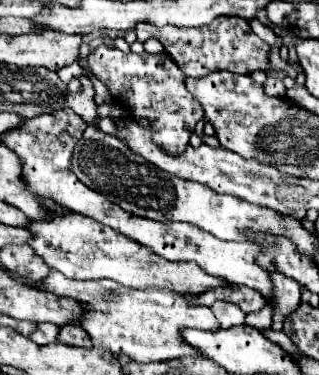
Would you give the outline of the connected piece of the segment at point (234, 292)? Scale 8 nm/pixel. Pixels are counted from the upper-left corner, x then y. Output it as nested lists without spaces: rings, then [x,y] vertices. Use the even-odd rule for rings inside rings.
[[[227,285],[227,289],[211,289],[211,293],[201,293],[201,297],[189,297],[189,293],[181,293],[185,297],[185,301],[191,301],[191,305],[207,305],[211,307],[215,301],[223,299],[223,301],[231,301],[237,303],[243,311],[251,313],[257,311],[265,305],[265,299],[259,291],[249,289],[245,285]]]

